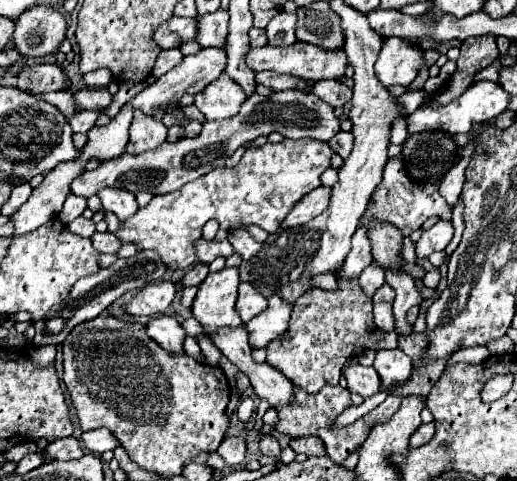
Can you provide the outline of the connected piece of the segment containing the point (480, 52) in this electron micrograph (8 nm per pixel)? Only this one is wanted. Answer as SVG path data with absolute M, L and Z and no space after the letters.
M492 36L466 38L460 46L460 58L458 58L458 68L456 68L454 76L448 80L448 84L440 92L440 96L430 98L428 104L438 106L438 104L446 104L446 102L458 98L472 84L472 76L478 70L490 66L496 58L498 58L496 38L492 38Z

